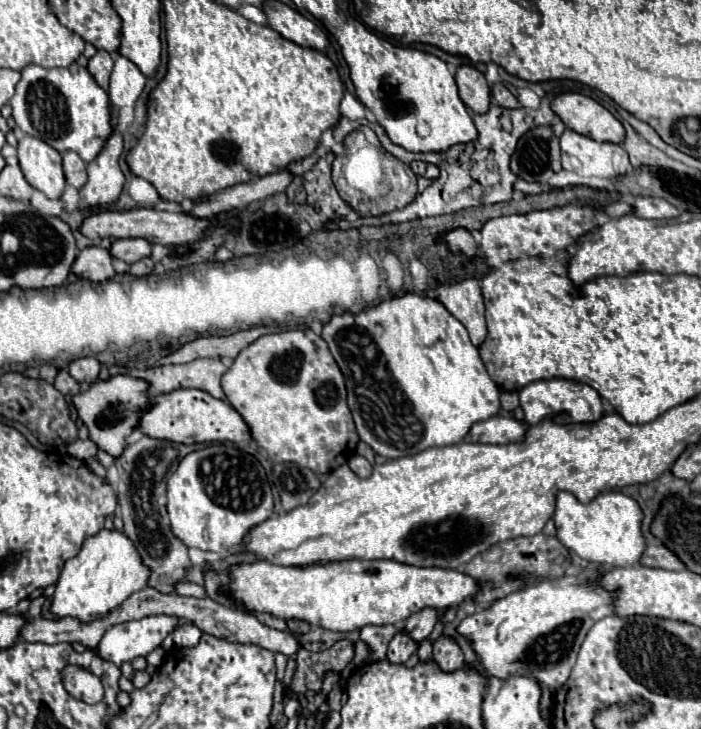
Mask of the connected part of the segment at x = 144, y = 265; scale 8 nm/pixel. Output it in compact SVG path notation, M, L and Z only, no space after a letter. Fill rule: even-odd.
M144 258L144 260L140 260L140 262L130 266L130 274L134 274L134 276L148 276L154 268L156 268L156 262L152 258Z

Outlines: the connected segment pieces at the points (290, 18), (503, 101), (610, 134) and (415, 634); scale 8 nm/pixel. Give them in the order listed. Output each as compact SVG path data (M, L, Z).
M266 2L264 14L268 16L272 30L276 30L286 40L298 46L314 48L320 52L324 52L330 46L326 32L316 22L308 20L306 16L302 16L300 12L292 10L282 2Z
M494 84L492 86L492 98L494 98L494 102L498 104L498 106L502 106L502 108L520 108L520 102L508 92L508 88L504 86L504 84Z
M560 94L552 100L552 110L566 128L594 138L596 142L622 144L626 138L624 126L604 106L584 94Z
M430 608L420 610L420 612L412 614L412 616L404 622L402 632L408 634L414 642L420 644L422 640L426 640L426 638L432 634L432 630L434 630L434 626L436 626L436 620L438 620L436 610L430 610Z

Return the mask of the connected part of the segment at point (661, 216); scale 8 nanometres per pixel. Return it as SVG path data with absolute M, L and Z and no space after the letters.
M636 198L632 208L636 216L654 218L654 220L670 220L670 218L678 218L680 214L680 210L664 198Z

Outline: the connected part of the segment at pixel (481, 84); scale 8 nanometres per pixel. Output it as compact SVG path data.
M460 66L456 72L456 84L462 102L474 114L486 114L490 108L490 86L482 72L474 66Z

